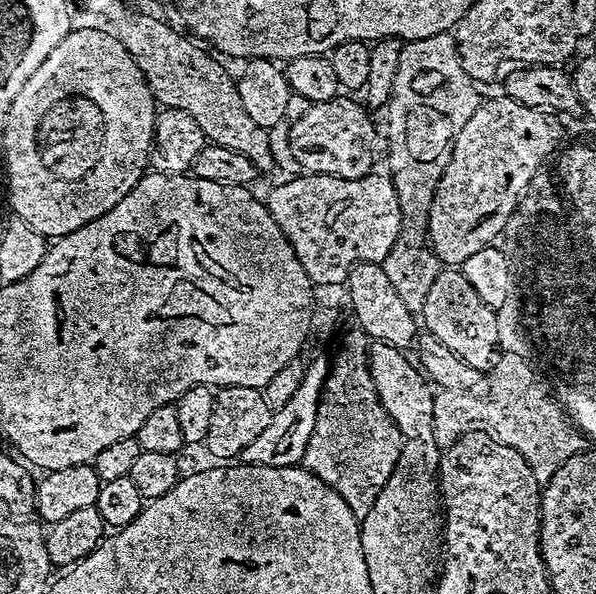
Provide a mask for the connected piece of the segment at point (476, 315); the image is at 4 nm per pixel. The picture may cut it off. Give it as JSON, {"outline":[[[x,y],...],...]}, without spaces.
{"outline":[[[439,270],[436,281],[432,281],[432,289],[428,289],[428,297],[422,306],[420,319],[425,330],[444,341],[444,345],[448,345],[448,349],[452,349],[456,357],[468,361],[468,365],[484,373],[491,370],[500,351],[498,317],[495,308],[486,305],[476,293],[476,289],[468,285],[461,270]]]}

